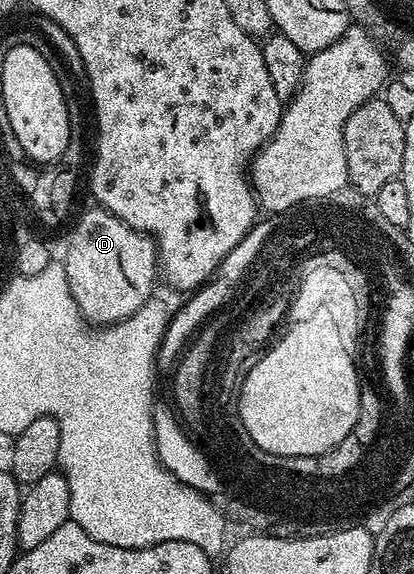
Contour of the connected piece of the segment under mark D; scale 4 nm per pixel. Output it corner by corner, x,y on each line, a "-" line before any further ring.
93,207
74,225
70,233
70,246
66,249
64,264
70,294
76,299
78,309
87,322
98,327
115,325
117,321
130,317
136,307
136,273
152,273
152,259
158,259
158,251
153,237
147,237
144,233
138,233
128,226
119,217
109,213
107,209

